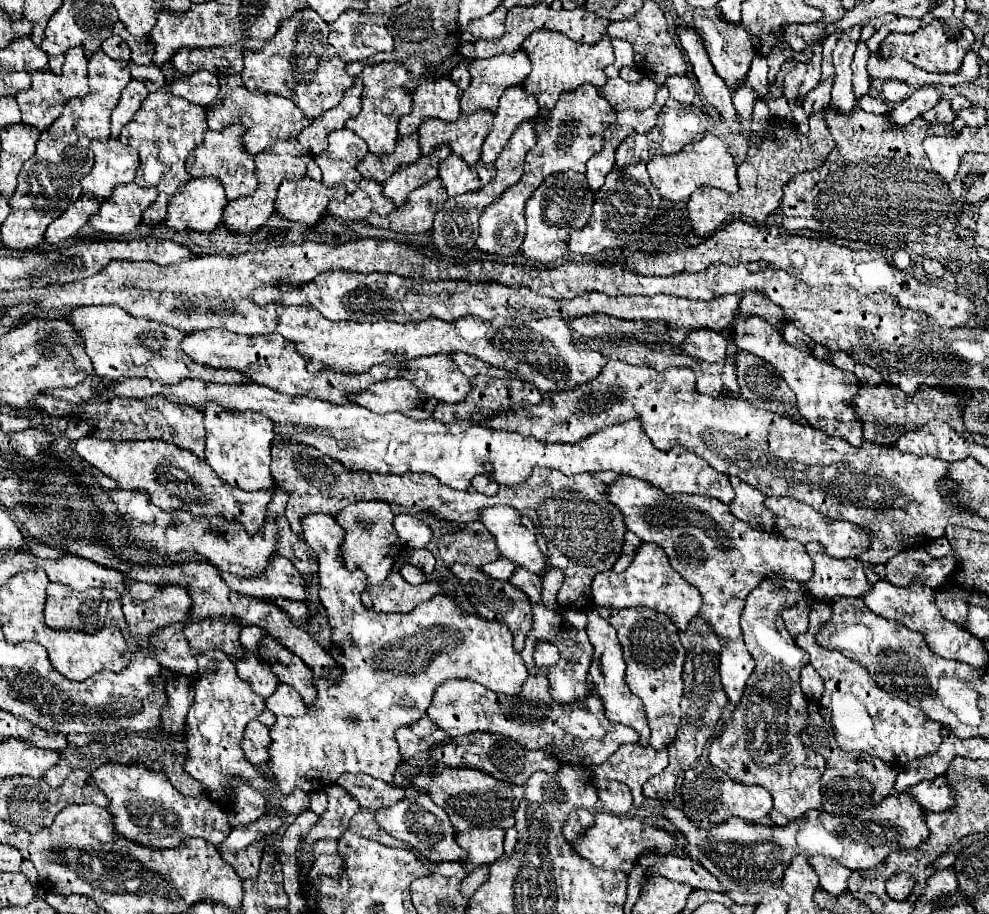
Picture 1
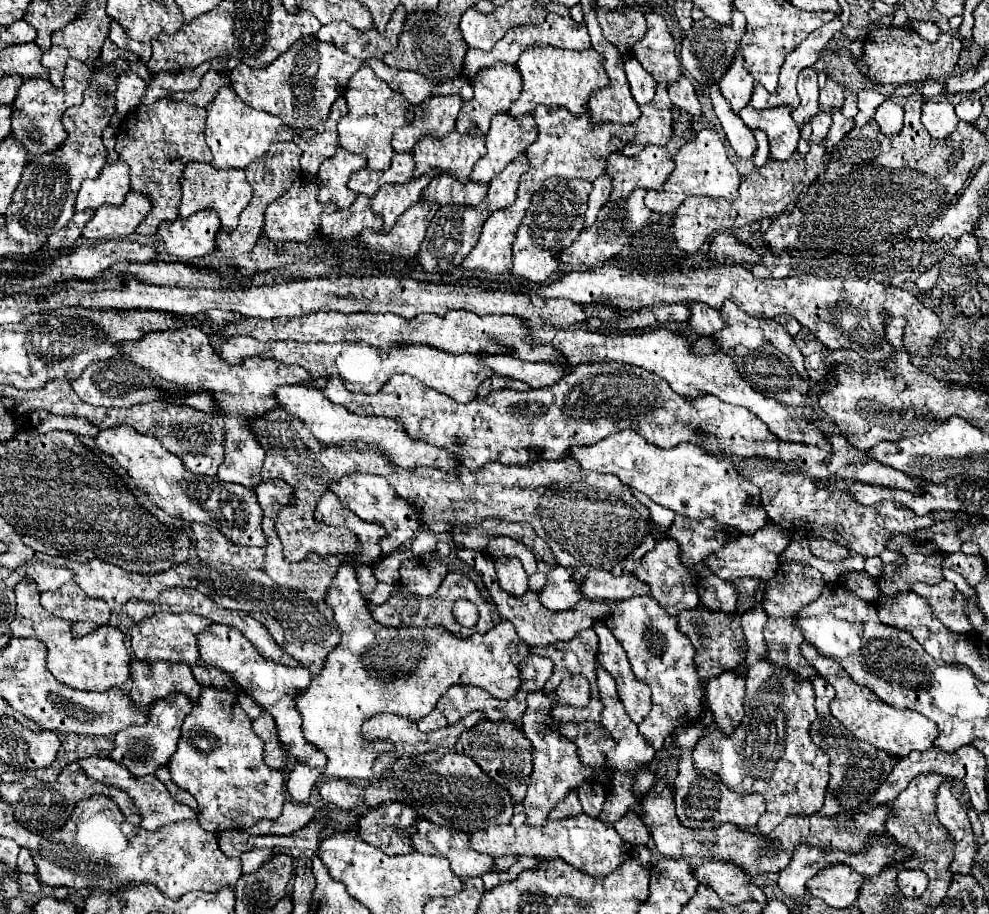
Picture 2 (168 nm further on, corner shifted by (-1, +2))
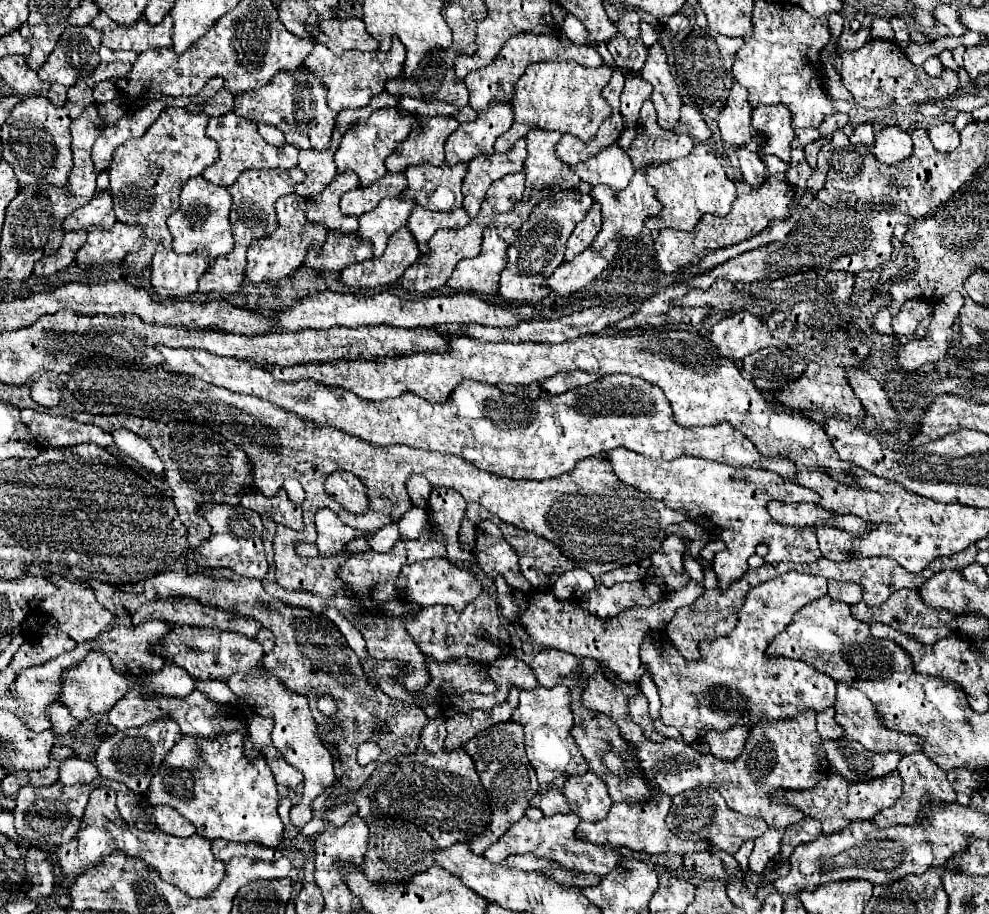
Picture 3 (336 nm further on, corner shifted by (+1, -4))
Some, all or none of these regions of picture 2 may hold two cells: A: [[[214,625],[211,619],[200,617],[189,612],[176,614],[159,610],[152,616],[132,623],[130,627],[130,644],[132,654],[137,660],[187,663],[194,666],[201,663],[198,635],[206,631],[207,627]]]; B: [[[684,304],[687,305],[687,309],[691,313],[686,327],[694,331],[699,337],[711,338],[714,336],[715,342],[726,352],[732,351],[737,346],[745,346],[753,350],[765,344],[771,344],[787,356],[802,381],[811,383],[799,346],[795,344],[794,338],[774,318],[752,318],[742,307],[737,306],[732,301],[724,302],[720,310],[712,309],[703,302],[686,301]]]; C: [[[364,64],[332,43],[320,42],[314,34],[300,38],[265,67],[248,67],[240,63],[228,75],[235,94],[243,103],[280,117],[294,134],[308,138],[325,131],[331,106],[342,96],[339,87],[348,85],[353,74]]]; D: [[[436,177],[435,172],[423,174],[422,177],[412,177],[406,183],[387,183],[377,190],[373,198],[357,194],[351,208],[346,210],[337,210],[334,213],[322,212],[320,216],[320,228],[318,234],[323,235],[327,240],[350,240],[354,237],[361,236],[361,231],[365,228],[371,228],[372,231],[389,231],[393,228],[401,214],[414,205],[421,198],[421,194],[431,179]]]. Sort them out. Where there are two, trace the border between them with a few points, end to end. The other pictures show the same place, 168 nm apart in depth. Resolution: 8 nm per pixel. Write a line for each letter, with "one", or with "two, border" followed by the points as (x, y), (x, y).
A: one
B: two, border (720, 309), (723, 315), (723, 326), (714, 333), (714, 336)
C: one
D: two, border (371, 198), (370, 207), (382, 219), (382, 230)

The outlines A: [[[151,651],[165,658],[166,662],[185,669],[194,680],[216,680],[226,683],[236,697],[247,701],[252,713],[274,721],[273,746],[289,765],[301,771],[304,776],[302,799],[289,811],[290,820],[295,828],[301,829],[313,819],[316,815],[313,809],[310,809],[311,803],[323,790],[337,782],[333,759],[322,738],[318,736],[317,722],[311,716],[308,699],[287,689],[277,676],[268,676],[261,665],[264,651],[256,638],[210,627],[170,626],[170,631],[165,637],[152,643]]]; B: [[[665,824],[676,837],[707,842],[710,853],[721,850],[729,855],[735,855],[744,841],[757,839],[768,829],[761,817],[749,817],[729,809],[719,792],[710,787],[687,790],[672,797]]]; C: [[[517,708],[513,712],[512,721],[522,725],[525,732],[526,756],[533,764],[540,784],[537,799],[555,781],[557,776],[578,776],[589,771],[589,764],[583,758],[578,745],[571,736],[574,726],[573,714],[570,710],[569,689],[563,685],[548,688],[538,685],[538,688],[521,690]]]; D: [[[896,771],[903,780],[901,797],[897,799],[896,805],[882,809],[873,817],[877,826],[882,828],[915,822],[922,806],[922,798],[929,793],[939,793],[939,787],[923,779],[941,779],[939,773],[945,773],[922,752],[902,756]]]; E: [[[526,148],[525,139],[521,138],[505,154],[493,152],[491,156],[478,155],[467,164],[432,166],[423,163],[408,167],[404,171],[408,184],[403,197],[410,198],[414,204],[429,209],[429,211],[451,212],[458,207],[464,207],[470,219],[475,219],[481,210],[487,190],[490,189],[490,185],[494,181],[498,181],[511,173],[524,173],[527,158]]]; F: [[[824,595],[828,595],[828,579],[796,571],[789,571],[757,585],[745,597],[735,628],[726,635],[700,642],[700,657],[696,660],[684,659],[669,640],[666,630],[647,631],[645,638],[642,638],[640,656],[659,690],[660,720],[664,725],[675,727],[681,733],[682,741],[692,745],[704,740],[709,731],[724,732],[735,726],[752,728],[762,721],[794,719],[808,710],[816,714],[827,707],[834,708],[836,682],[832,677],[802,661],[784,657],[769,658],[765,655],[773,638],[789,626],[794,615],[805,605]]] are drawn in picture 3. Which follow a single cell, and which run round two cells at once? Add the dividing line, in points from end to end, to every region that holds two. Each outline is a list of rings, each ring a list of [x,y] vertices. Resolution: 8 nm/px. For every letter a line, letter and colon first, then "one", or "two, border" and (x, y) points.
A: one
B: one
C: one
D: one
E: two, border (467, 164), (461, 182), (462, 206)
F: one

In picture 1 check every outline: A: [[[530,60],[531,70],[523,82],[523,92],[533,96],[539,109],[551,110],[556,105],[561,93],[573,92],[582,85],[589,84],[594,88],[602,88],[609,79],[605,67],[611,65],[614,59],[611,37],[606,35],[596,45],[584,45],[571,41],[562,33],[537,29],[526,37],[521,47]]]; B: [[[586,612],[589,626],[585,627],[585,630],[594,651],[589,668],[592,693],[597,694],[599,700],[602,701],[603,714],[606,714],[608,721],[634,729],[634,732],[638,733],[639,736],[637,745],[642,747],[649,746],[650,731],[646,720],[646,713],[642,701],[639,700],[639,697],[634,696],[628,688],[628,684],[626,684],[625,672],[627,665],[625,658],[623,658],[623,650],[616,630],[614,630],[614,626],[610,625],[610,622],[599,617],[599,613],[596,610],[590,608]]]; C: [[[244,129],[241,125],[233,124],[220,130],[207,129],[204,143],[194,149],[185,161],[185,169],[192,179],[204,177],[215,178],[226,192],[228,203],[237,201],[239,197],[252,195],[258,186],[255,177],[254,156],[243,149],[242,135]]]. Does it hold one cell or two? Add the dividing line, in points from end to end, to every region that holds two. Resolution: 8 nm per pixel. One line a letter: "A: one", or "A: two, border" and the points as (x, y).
A: one
B: one
C: one

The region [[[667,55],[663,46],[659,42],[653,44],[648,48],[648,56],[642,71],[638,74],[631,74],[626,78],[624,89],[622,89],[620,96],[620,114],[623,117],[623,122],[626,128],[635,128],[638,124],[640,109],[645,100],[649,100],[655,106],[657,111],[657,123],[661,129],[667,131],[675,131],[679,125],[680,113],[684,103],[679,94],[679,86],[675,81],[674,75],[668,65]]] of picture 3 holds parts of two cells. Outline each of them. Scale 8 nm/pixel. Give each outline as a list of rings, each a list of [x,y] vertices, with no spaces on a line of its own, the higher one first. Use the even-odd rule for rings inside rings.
[[[657,42],[648,48],[647,60],[639,74],[641,79],[653,87],[650,101],[657,111],[658,126],[667,131],[675,131],[679,125],[679,111],[684,103],[667,60],[663,46]]]
[[[631,74],[626,78],[620,96],[620,114],[626,128],[635,128],[638,124],[640,109],[645,100],[650,99],[653,87],[641,79],[640,74]]]

